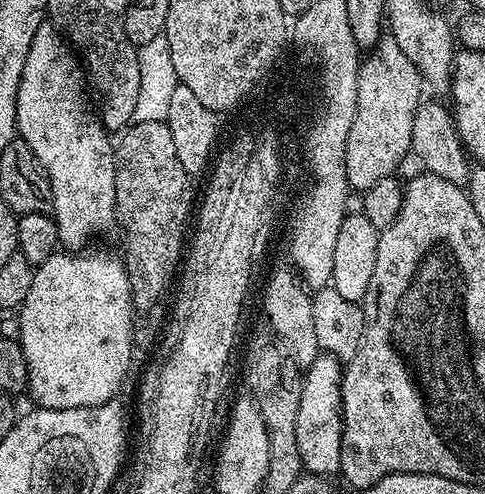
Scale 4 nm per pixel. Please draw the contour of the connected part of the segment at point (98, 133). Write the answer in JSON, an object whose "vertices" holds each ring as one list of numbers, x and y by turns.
{"vertices":[[43,22,32,38,16,94,16,132,28,142,46,171,52,186,58,243,66,250,85,249,93,236,108,231,116,220,115,145,91,101,86,101,87,88,88,80,75,49,53,24]]}

